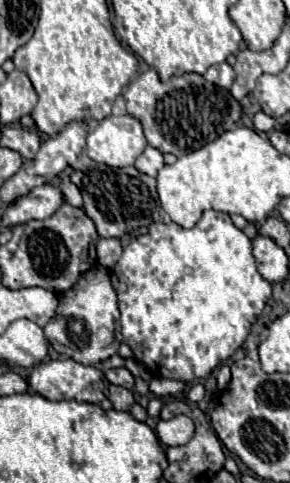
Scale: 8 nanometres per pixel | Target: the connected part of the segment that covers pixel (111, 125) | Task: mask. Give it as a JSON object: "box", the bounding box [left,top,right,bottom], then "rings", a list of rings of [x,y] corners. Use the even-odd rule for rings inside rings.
{"box":[86,116,148,168],"rings":[[[108,116],[88,132],[86,154],[112,168],[132,166],[148,146],[142,124],[134,116]]]}

